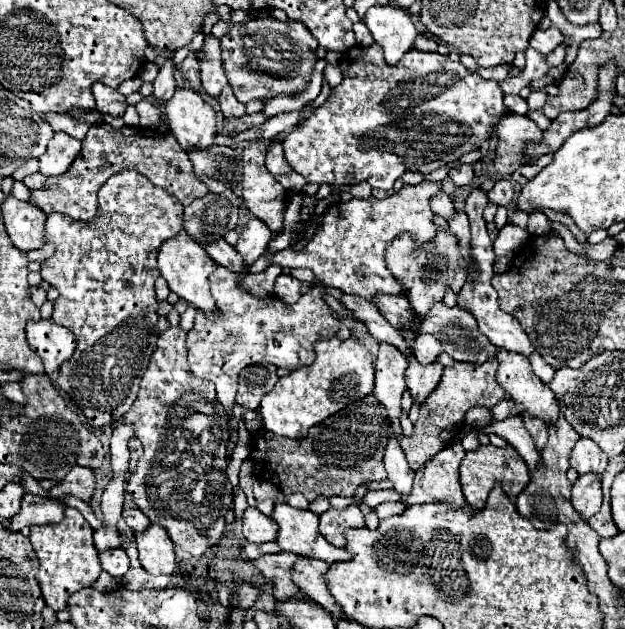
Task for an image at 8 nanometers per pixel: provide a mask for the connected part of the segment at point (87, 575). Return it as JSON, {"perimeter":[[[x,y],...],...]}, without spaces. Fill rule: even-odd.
{"perimeter":[[[67,507],[59,523],[31,527],[29,539],[41,561],[41,567],[37,571],[37,581],[41,585],[45,603],[55,611],[63,611],[67,607],[67,599],[71,597],[71,593],[83,587],[91,587],[93,581],[99,577],[101,563],[99,563],[99,553],[93,547],[93,529],[77,509]]]}

